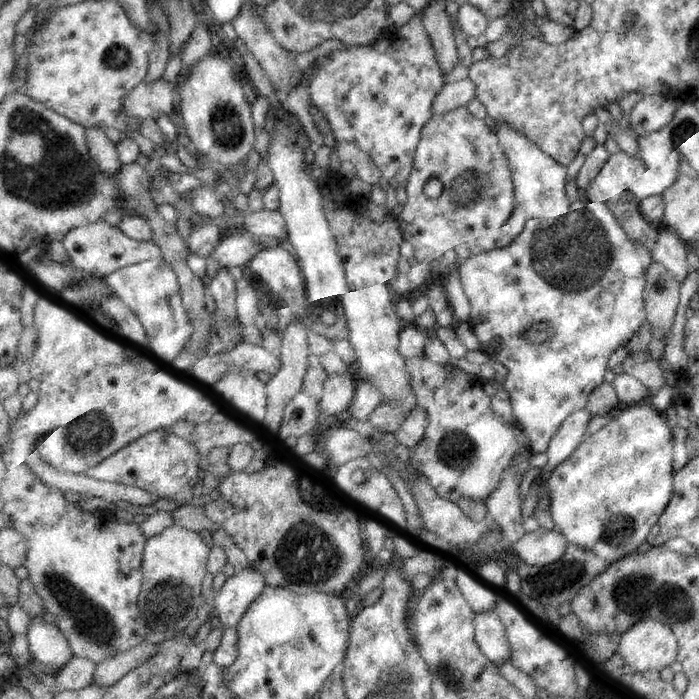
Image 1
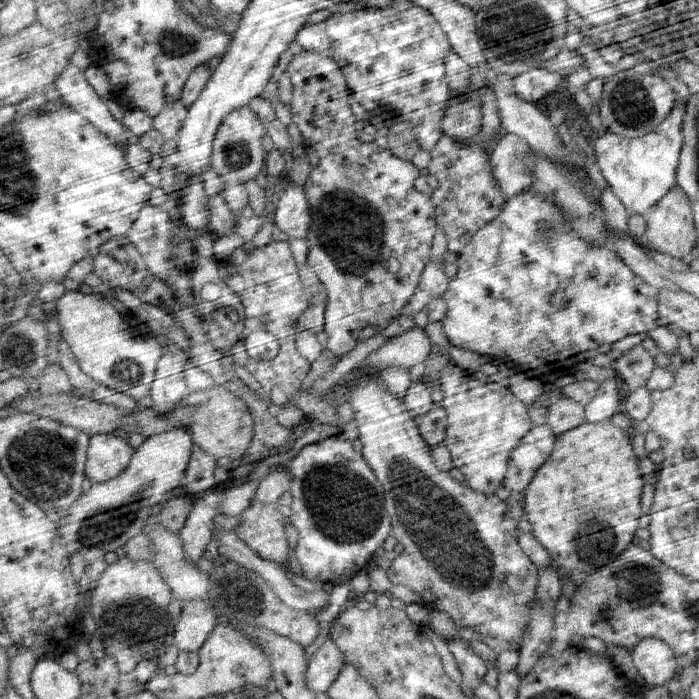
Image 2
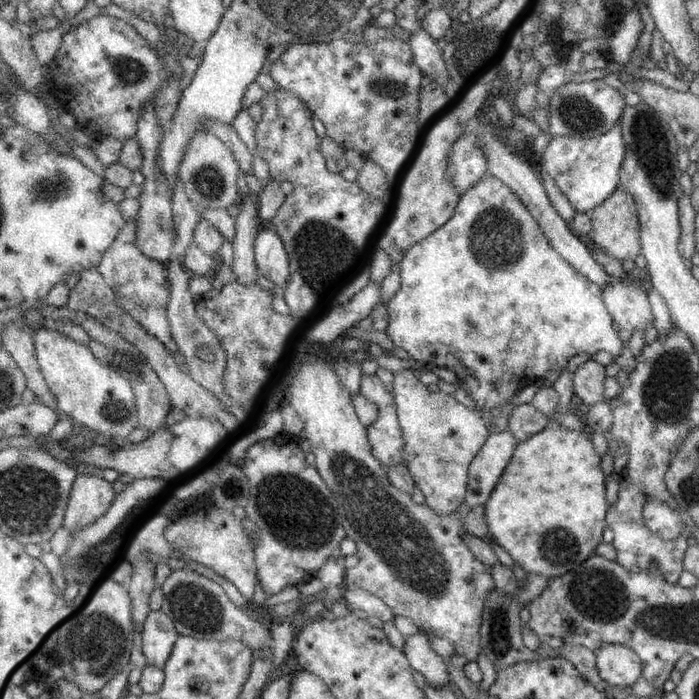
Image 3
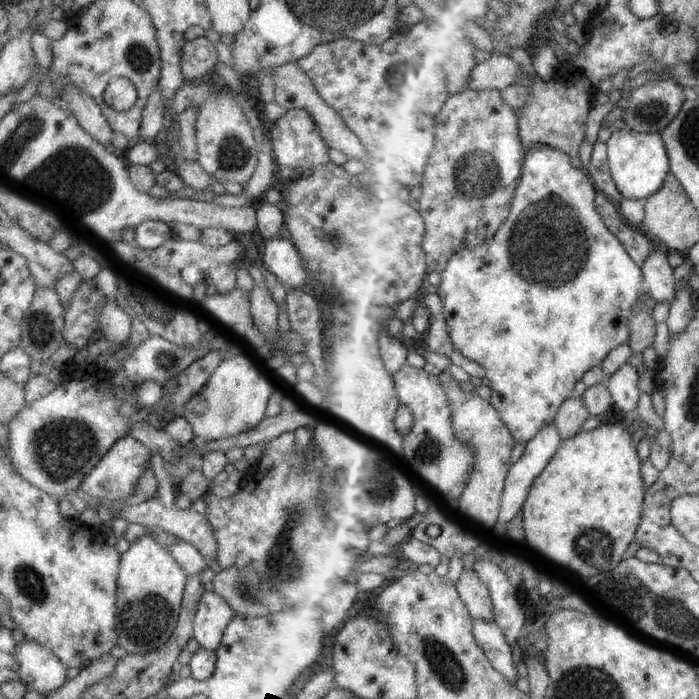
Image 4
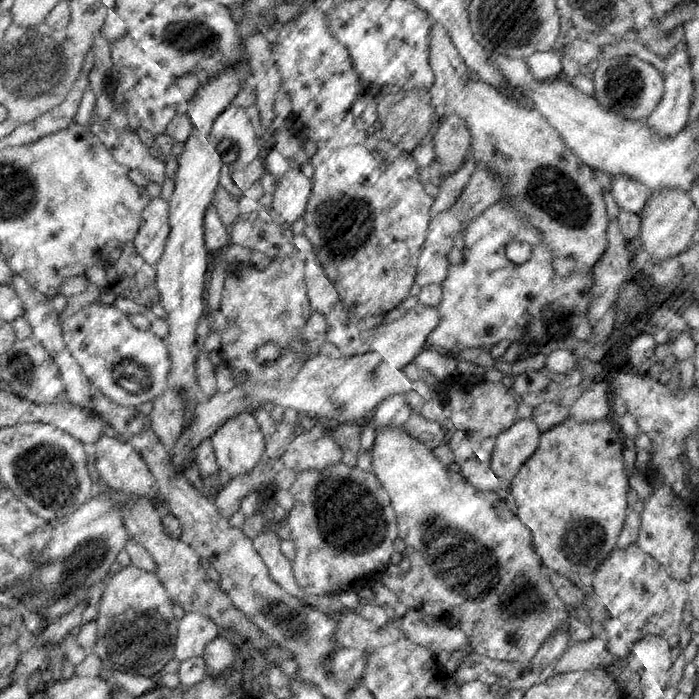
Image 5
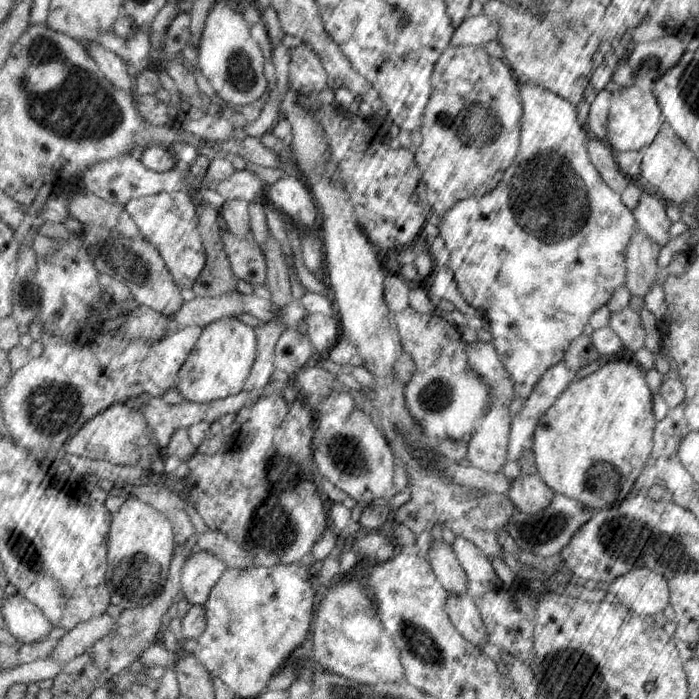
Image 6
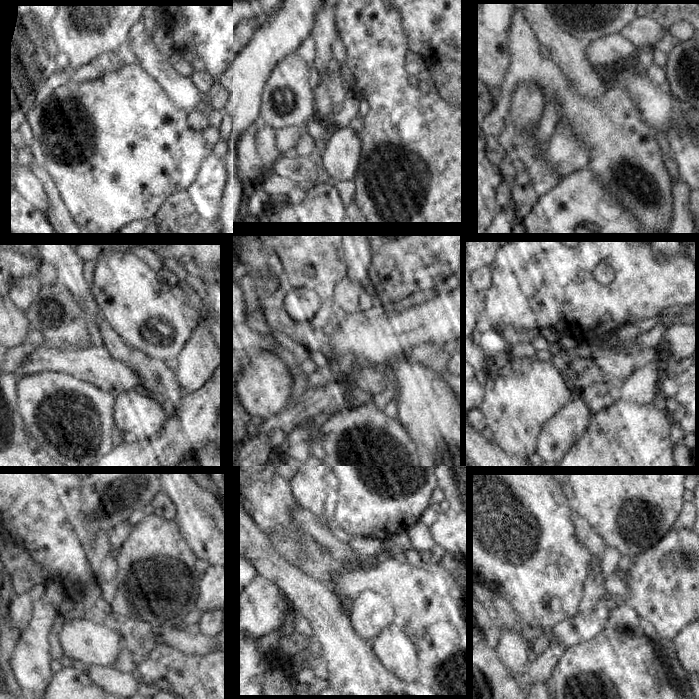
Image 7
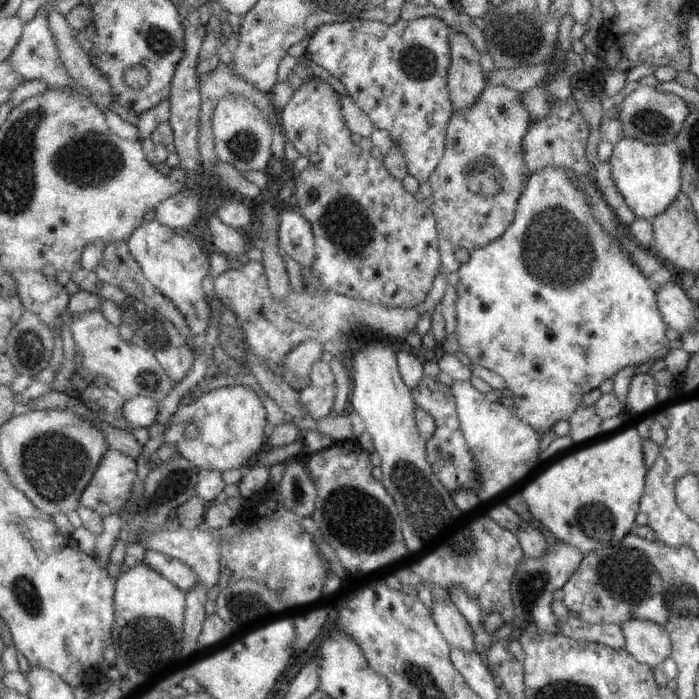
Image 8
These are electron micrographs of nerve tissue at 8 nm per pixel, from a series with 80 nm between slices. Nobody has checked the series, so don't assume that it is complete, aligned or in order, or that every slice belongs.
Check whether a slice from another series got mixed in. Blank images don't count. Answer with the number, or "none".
none

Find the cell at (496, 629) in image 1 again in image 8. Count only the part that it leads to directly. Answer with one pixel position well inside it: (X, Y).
(470, 665)

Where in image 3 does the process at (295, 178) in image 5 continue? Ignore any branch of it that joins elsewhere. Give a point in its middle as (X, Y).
(272, 261)

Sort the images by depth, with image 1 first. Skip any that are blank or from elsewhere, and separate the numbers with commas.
1, 6, 4, 8, 3, 2, 7, 5

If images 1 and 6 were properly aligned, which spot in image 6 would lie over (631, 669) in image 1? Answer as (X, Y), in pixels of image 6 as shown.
(624, 608)

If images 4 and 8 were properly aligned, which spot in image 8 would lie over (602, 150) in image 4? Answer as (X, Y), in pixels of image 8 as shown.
(611, 161)

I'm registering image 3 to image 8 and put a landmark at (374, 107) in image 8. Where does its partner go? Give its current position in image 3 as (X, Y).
(343, 133)

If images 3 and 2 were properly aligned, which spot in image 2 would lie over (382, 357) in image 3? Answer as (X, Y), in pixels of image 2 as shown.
(433, 349)

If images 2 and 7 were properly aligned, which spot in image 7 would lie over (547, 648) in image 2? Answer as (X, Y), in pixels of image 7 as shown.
(589, 622)

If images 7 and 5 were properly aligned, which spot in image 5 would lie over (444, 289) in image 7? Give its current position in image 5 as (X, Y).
(395, 315)

